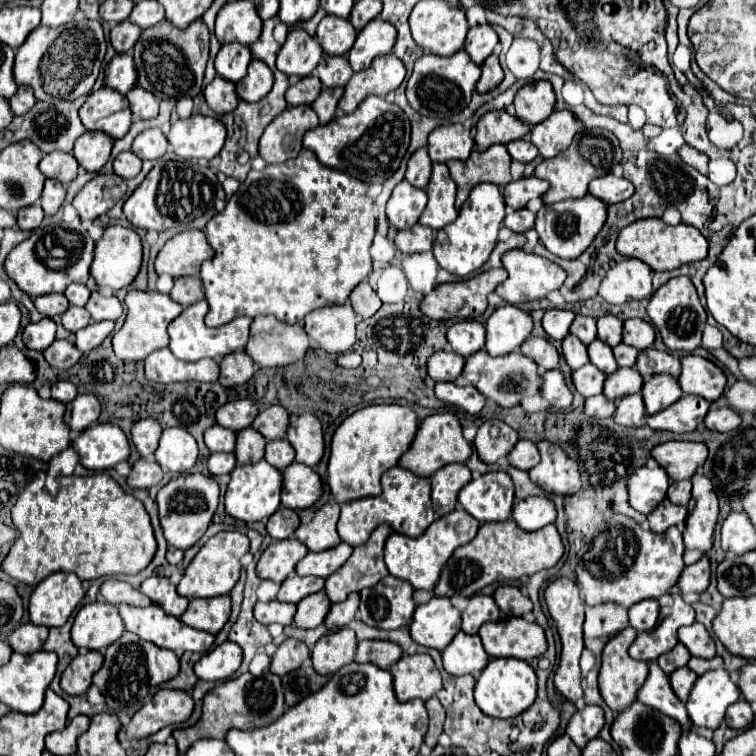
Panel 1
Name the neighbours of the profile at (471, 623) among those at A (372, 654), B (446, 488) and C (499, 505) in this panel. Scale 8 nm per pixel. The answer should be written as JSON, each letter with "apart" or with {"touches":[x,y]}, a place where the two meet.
{"A":"apart","B":"apart","C":"apart"}

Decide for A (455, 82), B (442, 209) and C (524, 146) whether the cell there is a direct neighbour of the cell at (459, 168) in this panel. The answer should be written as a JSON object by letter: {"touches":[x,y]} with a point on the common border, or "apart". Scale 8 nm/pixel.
{"A":"apart","B":{"touches":[455,185]},"C":{"touches":[508,152]}}

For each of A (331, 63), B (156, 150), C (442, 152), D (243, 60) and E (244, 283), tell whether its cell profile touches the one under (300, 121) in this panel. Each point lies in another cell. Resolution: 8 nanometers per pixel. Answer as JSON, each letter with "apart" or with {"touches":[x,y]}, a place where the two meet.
{"A":"apart","B":"apart","C":"apart","D":"apart","E":{"touches":[287,159]}}

